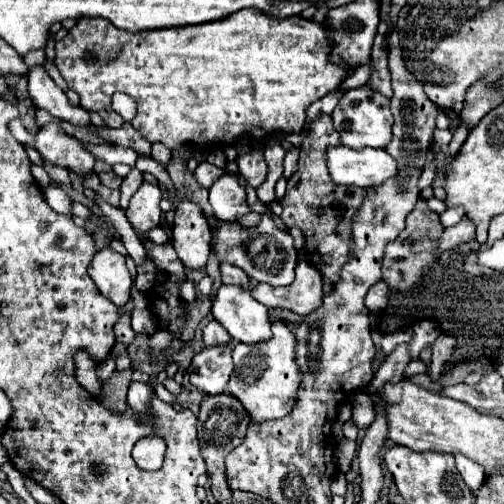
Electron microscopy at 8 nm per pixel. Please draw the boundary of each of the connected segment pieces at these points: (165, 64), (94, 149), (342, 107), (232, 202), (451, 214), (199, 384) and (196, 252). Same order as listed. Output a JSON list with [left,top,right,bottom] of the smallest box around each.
[[56,8,350,152],[82,142,138,168],[332,86,394,148],[210,174,250,222],[440,206,464,228],[188,344,234,394],[172,200,210,270]]

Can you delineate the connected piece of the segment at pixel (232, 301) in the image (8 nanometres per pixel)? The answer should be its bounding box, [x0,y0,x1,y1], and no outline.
[212,284,272,344]

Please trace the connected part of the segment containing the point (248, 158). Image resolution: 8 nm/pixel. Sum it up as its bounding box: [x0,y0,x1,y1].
[238,150,268,188]

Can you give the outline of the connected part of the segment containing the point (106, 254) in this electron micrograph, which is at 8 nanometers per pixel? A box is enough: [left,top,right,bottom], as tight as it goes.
[88,246,132,306]

